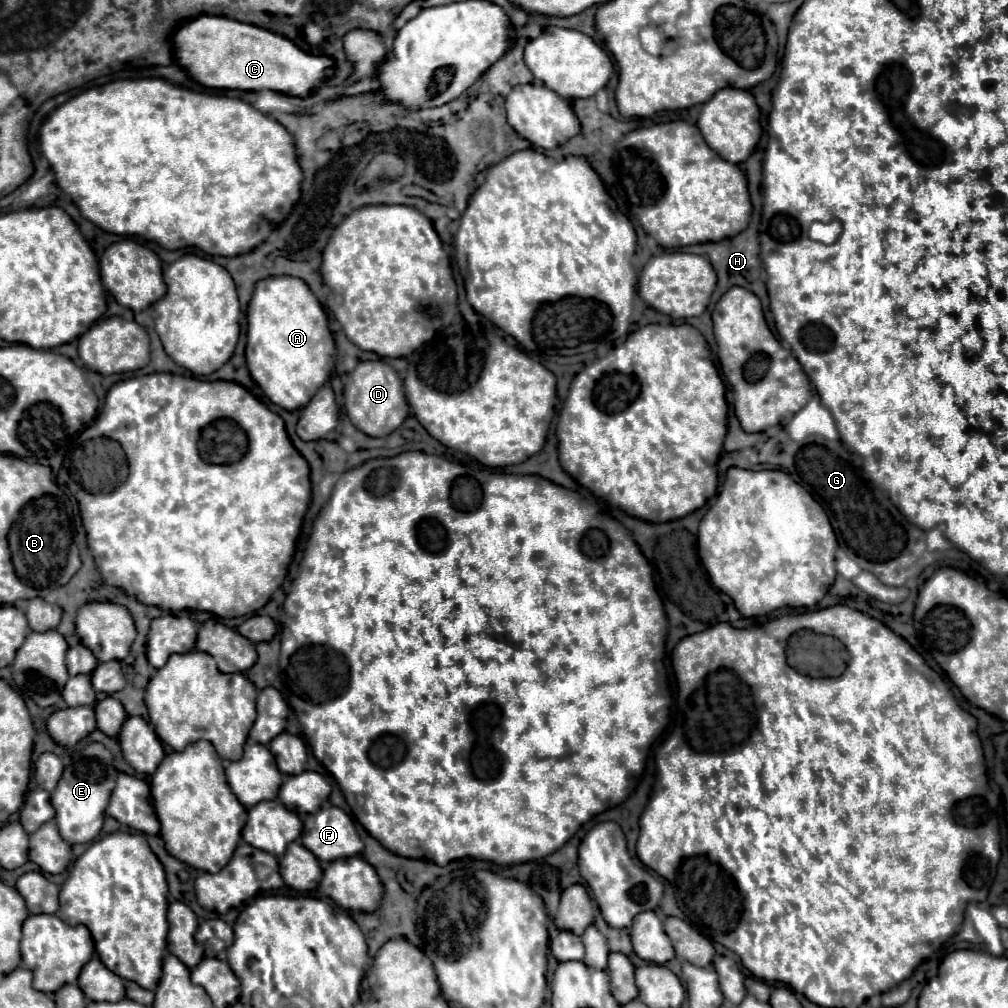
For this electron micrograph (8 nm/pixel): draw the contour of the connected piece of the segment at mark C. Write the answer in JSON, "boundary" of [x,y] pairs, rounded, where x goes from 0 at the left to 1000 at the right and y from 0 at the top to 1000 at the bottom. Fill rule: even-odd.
{"boundary":[[[196,16],[185,24],[181,24],[173,34],[173,46],[175,46],[175,62],[187,69],[187,73],[206,85],[206,87],[220,87],[220,89],[272,89],[286,95],[304,97],[312,89],[317,87],[317,83],[323,77],[331,75],[331,60],[327,56],[310,56],[300,52],[290,40],[272,34],[268,30],[226,20],[222,16]]]}

